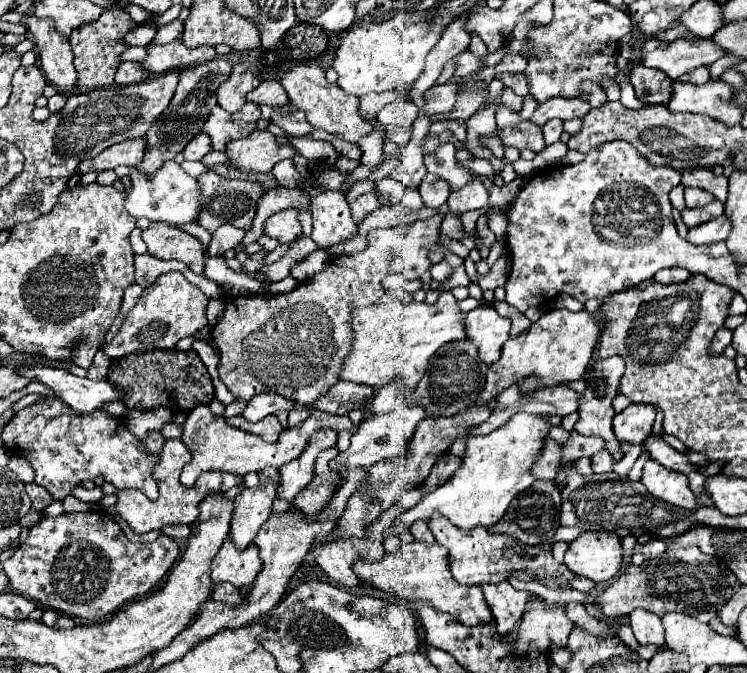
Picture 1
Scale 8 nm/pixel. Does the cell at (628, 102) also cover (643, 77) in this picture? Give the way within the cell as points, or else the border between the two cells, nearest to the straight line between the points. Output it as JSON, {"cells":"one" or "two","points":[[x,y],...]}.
{"cells":"two","points":[[627,71],[630,83],[632,84],[632,87],[635,89],[637,98],[641,100],[641,102],[644,102],[646,105]]}

